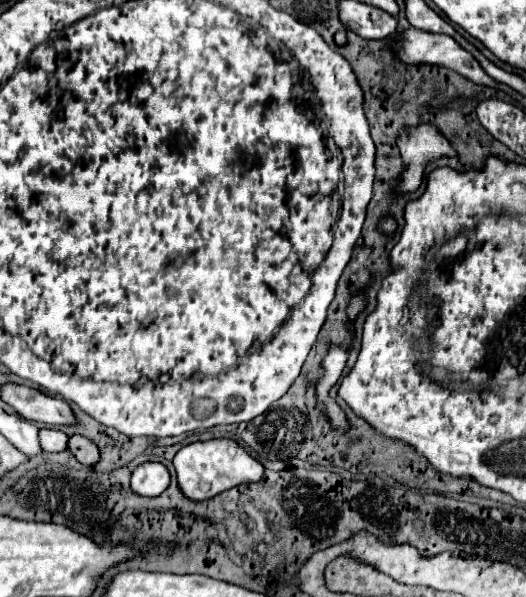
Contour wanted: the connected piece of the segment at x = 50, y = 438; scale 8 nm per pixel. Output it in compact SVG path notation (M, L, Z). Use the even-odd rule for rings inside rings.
M40 428L38 430L38 440L40 440L40 446L42 450L46 452L62 452L66 450L66 442L68 442L68 436L56 428Z

